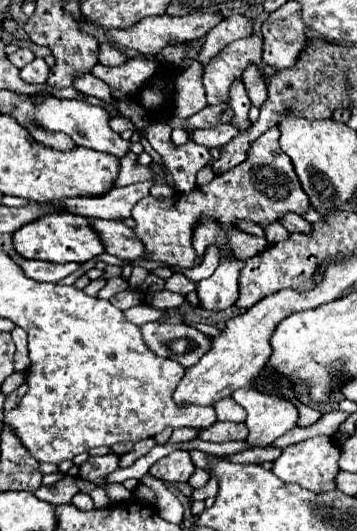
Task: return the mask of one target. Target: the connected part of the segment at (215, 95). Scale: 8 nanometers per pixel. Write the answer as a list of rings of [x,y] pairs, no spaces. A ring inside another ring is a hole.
[[[247,36],[225,46],[207,66],[203,66],[203,88],[207,106],[229,102],[229,88],[235,80],[241,80],[247,66],[255,64],[265,78],[271,78],[277,70],[271,70],[261,58],[263,40],[259,36]]]

